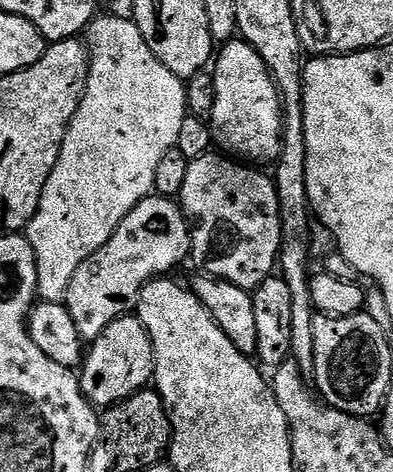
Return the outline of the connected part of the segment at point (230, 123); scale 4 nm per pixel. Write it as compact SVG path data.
M241 38L217 49L212 64L216 106L208 118L210 134L225 155L254 166L273 165L282 149L282 100L264 58Z

